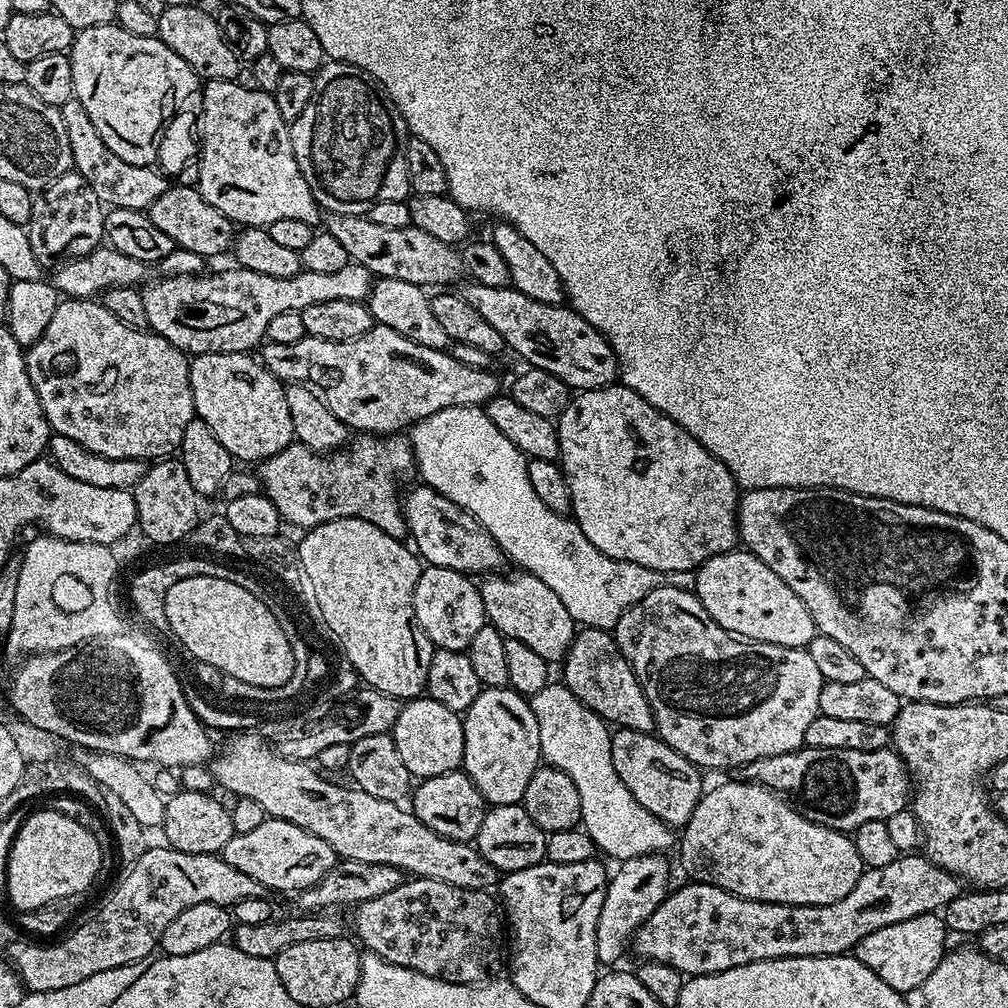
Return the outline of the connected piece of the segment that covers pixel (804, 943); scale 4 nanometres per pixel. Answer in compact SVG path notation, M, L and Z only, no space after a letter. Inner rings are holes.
M904 854L897 858L894 862L890 862L890 866L878 866L877 868L867 869L856 877L856 885L849 888L845 896L833 899L831 904L767 904L766 902L758 902L747 896L736 896L729 892L726 888L719 888L710 882L687 882L680 889L669 891L668 897L658 906L658 910L654 910L652 914L634 933L630 940L630 948L640 955L641 961L657 960L658 962L666 962L666 966L674 966L674 970L678 970L685 977L705 976L706 974L714 974L722 970L730 970L734 966L742 966L743 964L753 964L756 960L781 960L787 956L842 956L849 950L855 949L856 943L859 942L866 934L870 934L874 930L882 930L882 926L894 926L894 922L906 922L915 916L921 916L927 912L936 912L943 910L950 901L958 898L962 891L961 881L951 876L946 870L942 870L935 864L933 860L928 859L923 854Z

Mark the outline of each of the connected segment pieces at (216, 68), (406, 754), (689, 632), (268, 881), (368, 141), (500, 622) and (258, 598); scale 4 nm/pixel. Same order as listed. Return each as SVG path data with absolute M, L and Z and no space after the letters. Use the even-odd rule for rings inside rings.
M169 3L156 18L156 31L158 39L170 46L170 50L174 50L182 62L189 64L201 81L236 80L239 77L242 62L227 45L223 30L212 12L203 12L192 4Z
M431 698L409 700L401 707L391 733L406 770L414 778L457 771L464 762L464 721L457 713Z
M684 586L655 588L626 609L617 622L616 645L644 687L656 719L659 739L701 770L739 770L758 758L805 747L806 726L820 715L818 694L826 683L807 648L758 644L726 631L702 606L695 591Z
M266 818L262 826L249 832L238 832L226 842L222 859L230 862L234 870L250 874L254 882L262 882L265 890L295 894L314 886L337 862L336 851L322 838L302 830L285 820Z
M328 62L315 73L314 94L310 98L310 106L306 106L306 110L302 110L302 114L298 114L298 118L291 121L290 131L294 158L302 170L302 178L306 178L321 209L329 213L347 213L355 209L352 208L355 204L367 205L377 199L387 164L398 148L395 123L397 121L385 93L369 72L363 72L353 64Z
M512 570L509 576L500 575L504 574L489 575L478 584L487 623L493 624L507 639L530 646L530 650L535 650L542 659L563 661L578 631L576 621L570 618L570 610L562 606L558 594L554 594L542 578L534 578L523 570Z
M222 576L182 578L164 595L164 623L180 639L193 661L209 664L229 681L250 682L258 690L271 690L289 681L294 671L290 642L263 595L246 590Z

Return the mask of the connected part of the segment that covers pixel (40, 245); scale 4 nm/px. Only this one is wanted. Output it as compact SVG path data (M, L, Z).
M75 170L54 178L54 182L39 189L32 198L26 231L34 258L44 262L87 256L101 247L104 240L104 214L100 199L92 193L90 186L86 186L86 178L82 178Z

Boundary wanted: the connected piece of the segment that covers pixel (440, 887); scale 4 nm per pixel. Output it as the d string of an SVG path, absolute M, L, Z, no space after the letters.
M408 878L387 894L355 905L351 909L350 928L356 931L355 939L367 951L382 957L387 964L406 966L418 974L455 984L483 984L495 977L492 975L500 968L500 955L506 952L505 937L504 940L500 937L502 912L497 897L488 895L492 894L479 888L450 886L441 880Z

